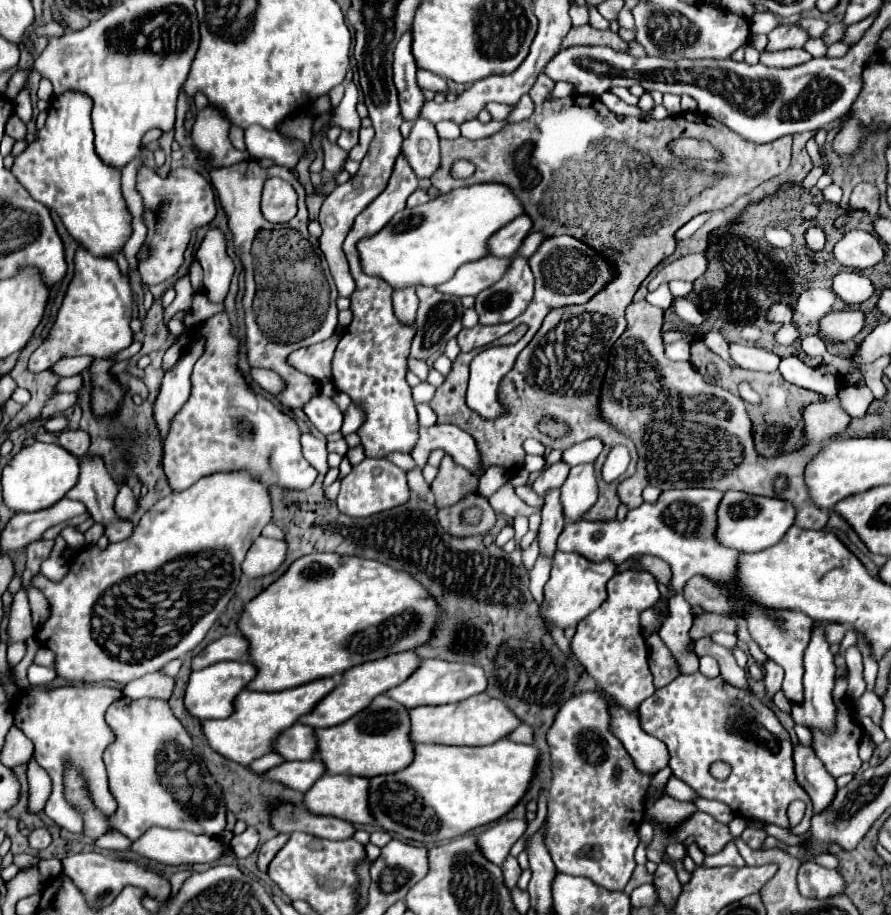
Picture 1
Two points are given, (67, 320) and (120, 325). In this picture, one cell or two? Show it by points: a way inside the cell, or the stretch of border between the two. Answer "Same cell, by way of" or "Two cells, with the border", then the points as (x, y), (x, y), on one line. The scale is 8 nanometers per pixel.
Same cell, by way of (107, 310)

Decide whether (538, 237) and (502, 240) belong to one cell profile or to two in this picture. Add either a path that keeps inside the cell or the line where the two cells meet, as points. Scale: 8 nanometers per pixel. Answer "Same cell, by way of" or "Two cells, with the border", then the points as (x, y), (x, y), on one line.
Two cells, with the border (510, 259), (518, 251), (525, 237), (532, 231)

